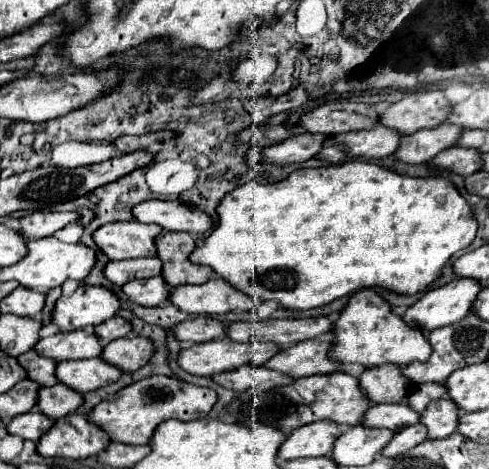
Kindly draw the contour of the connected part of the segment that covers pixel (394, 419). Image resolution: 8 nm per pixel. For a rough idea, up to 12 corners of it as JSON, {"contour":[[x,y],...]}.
{"contour":[[405,403],[371,405],[363,427],[397,431],[419,423]]}

